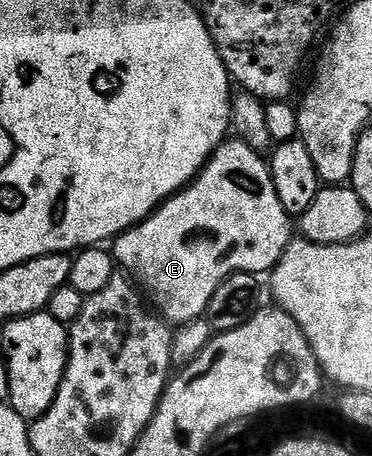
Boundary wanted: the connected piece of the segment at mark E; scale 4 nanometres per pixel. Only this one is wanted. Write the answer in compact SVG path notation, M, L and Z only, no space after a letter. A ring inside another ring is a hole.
M229 138L218 146L212 160L188 188L170 196L142 224L121 233L112 241L111 251L114 261L126 268L122 269L140 285L152 307L170 325L180 326L204 317L207 302L211 302L215 290L219 290L219 286L231 274L272 273L273 267L281 261L281 256L294 239L295 233L289 224L292 224L291 218L283 210L279 194L275 194L275 182L266 157L244 140Z

